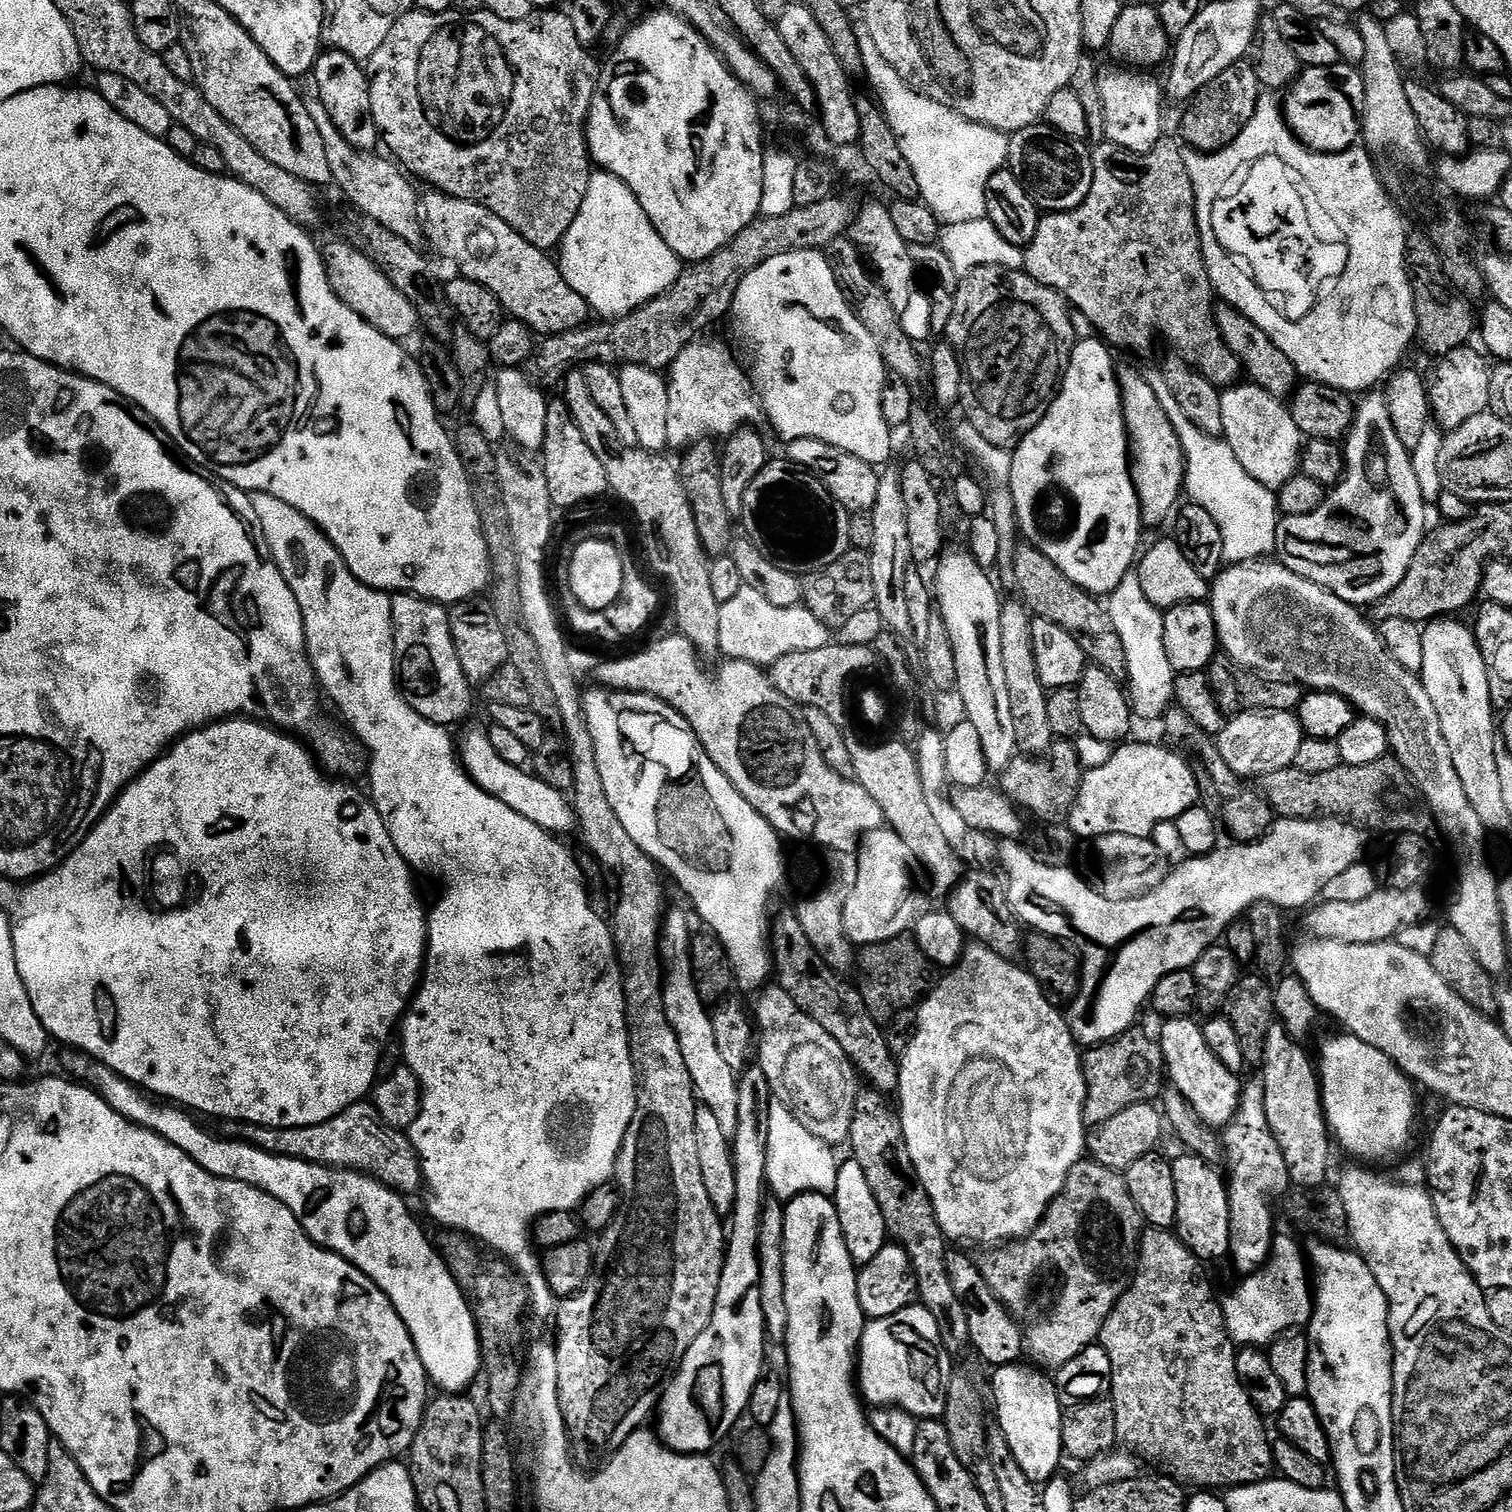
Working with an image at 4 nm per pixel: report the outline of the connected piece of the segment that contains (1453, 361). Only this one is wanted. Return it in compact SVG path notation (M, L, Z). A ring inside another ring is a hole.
M1465 346L1458 350L1450 350L1450 354L1439 357L1435 361L1436 373L1430 376L1428 389L1428 407L1431 419L1437 428L1445 433L1452 432L1462 422L1470 422L1478 414L1489 411L1490 378L1493 365L1489 357L1479 347Z

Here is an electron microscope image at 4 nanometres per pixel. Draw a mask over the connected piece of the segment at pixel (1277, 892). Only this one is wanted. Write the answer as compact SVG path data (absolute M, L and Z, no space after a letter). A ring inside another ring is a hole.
M1313 818L1311 820L1285 820L1277 819L1273 823L1272 828L1253 844L1242 844L1239 842L1229 843L1229 848L1225 846L1217 847L1216 851L1206 854L1205 856L1193 856L1183 860L1182 863L1175 865L1169 871L1167 878L1157 886L1151 888L1148 892L1142 892L1138 896L1130 896L1127 898L1109 898L1103 891L1091 888L1082 877L1076 872L1071 872L1071 867L1056 867L1043 859L1035 860L1022 845L1016 844L1015 839L1004 838L998 844L998 857L1000 856L1000 864L1004 867L1002 871L1003 879L1006 881L1006 891L1008 893L1008 901L1012 907L1012 912L1021 925L1027 926L1029 929L1045 932L1051 936L1056 936L1060 940L1069 941L1076 946L1077 952L1082 957L1082 975L1080 977L1080 989L1076 992L1076 997L1067 1005L1066 1019L1068 1029L1072 1031L1072 1037L1076 1039L1077 1045L1095 1046L1097 1044L1107 1044L1109 1040L1118 1038L1122 1033L1129 1031L1133 1027L1132 1024L1136 1020L1136 1015L1140 1012L1140 1007L1147 1005L1152 999L1152 991L1154 986L1158 986L1158 982L1162 982L1162 978L1166 978L1166 974L1171 972L1183 972L1191 969L1192 965L1198 962L1198 958L1213 944L1217 943L1223 937L1223 934L1235 920L1241 919L1258 903L1272 903L1274 906L1289 910L1289 908L1307 909L1309 906L1315 905L1326 893L1326 885L1330 883L1337 874L1343 874L1344 871L1350 870L1350 866L1361 863L1364 857L1364 836L1365 829L1359 824L1354 824L1339 818Z

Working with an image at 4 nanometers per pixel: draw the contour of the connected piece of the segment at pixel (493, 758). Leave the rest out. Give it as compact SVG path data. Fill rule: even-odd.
M468 722L459 729L458 736L458 755L460 763L469 778L478 785L486 794L506 802L510 810L521 812L530 822L534 822L544 831L553 834L568 832L577 827L576 811L572 809L572 801L563 791L555 789L533 774L531 771L510 766L510 762L505 762L503 758L498 758L494 750L494 745L490 742L490 734L485 725L472 724ZM464 728L464 729L463 729Z

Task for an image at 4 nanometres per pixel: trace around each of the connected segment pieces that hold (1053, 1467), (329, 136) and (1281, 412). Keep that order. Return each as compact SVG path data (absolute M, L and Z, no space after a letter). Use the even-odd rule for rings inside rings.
M1025 1364L999 1365L993 1371L996 1373L992 1376L992 1396L996 1399L998 1431L1006 1438L1014 1458L1018 1458L1018 1466L1022 1466L1026 1478L1030 1478L1033 1484L1044 1486L1059 1473L1056 1471L1060 1468L1060 1459L1066 1456L1062 1442L1066 1408L1056 1391L1053 1377Z
M319 98L309 99L307 106L310 118L314 118L314 126L318 128L318 134L322 134L322 146L326 146L332 184L344 191L345 198L352 203L349 205L355 211L374 218L374 222L382 222L382 226L398 234L398 238L406 238L410 243L419 245L422 240L422 208L418 203L418 192L416 196L401 165L391 159L383 160L380 154L360 152L350 146L350 142L346 142L346 138L338 134L338 126L330 122L330 114L326 114L326 106L322 106Z
M1237 382L1231 388L1220 393L1222 402L1222 437L1234 450L1234 458L1242 462L1246 474L1262 486L1278 490L1291 476L1297 475L1302 451L1302 437L1298 426L1294 426L1294 418L1289 405L1277 400L1266 390L1251 382Z

